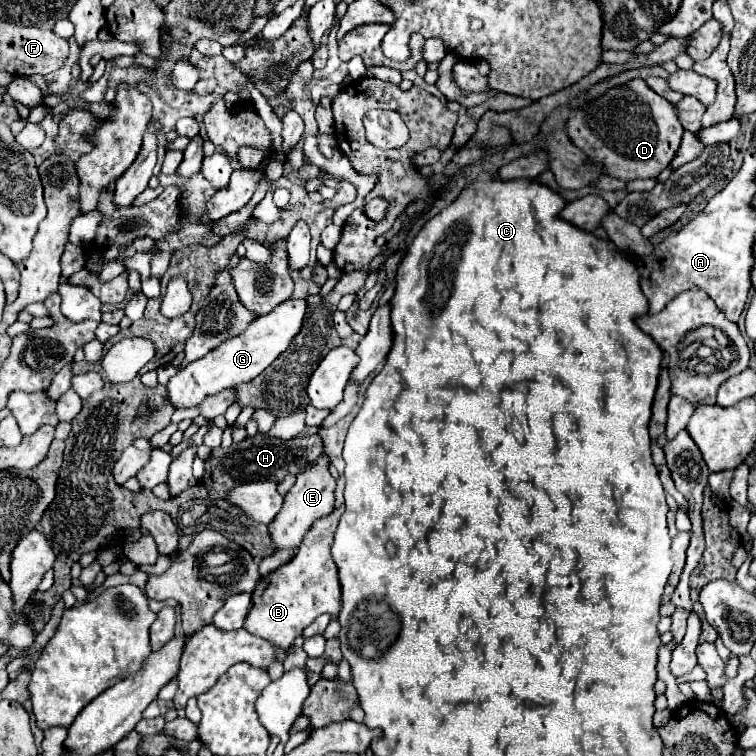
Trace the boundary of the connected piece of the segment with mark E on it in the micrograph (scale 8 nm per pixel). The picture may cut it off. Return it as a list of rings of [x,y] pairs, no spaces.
[[[320,456],[316,464],[312,464],[310,468],[306,468],[304,472],[300,472],[300,476],[296,476],[296,484],[284,496],[282,510],[276,514],[276,520],[272,520],[272,524],[268,524],[270,540],[272,540],[272,544],[274,544],[276,550],[298,548],[300,542],[304,540],[302,536],[306,536],[310,532],[312,524],[316,520],[328,516],[334,510],[336,480],[330,476],[328,464],[330,464],[330,458],[328,456]]]

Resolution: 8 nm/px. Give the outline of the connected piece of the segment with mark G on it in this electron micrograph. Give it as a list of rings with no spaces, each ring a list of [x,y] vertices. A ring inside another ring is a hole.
[[[284,300],[278,304],[272,312],[264,316],[256,316],[246,332],[240,336],[220,344],[212,352],[208,352],[204,358],[194,360],[186,368],[178,370],[176,376],[168,382],[168,400],[174,408],[194,408],[202,402],[208,394],[218,394],[226,388],[234,388],[242,382],[254,380],[260,372],[264,372],[282,352],[286,352],[304,324],[306,316],[306,300]]]

